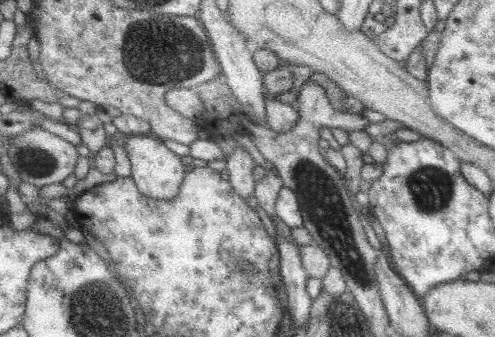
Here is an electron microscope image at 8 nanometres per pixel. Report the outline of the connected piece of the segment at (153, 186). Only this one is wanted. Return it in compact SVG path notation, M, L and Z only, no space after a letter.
M133 135L121 138L132 166L131 176L143 196L157 200L173 200L180 191L187 168L172 150L154 135Z

